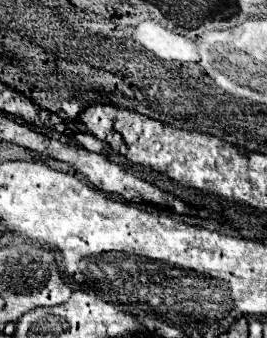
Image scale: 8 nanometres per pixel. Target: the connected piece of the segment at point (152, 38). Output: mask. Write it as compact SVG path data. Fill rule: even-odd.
M147 20L141 22L135 28L133 36L143 48L153 52L157 58L185 58L185 62L199 62L199 54L195 48L195 42L187 40L185 36L179 36L161 24Z

